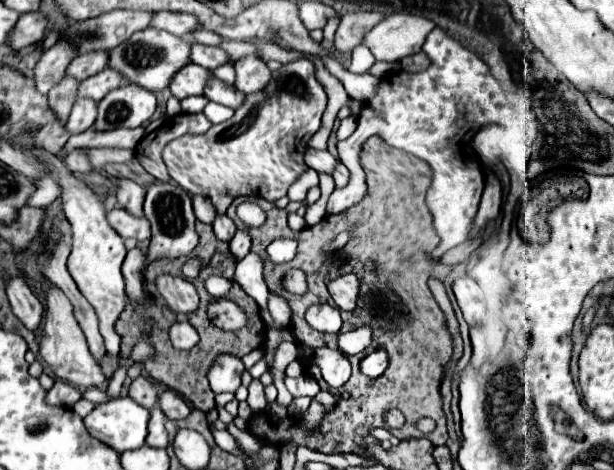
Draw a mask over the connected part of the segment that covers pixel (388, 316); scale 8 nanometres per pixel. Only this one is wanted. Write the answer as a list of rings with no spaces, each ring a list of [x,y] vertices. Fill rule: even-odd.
[[[371,136],[361,152],[361,164],[367,172],[367,194],[365,200],[359,202],[357,206],[335,214],[335,216],[325,216],[323,224],[307,226],[301,232],[293,232],[287,226],[287,210],[277,208],[273,202],[259,200],[255,196],[243,196],[235,198],[233,204],[227,210],[227,216],[237,224],[239,230],[245,230],[251,236],[251,252],[255,254],[265,254],[267,244],[271,244],[275,238],[285,236],[289,232],[289,238],[297,240],[297,254],[291,262],[285,262],[287,268],[301,268],[307,274],[309,282],[309,292],[305,296],[293,296],[285,292],[279,286],[281,280],[281,264],[269,262],[265,256],[265,280],[270,292],[281,292],[283,298],[289,302],[291,308],[291,324],[289,332],[293,338],[309,348],[337,348],[337,334],[323,334],[315,332],[307,322],[305,322],[305,312],[311,304],[317,302],[327,302],[333,304],[333,298],[327,292],[327,282],[343,276],[343,274],[355,274],[361,284],[361,292],[357,298],[357,308],[353,312],[343,312],[343,326],[341,332],[359,328],[363,324],[373,326],[373,342],[367,350],[363,350],[357,356],[349,356],[351,362],[351,378],[347,380],[345,386],[333,390],[323,378],[319,370],[309,370],[309,376],[315,378],[321,386],[321,390],[331,390],[333,394],[343,394],[349,392],[349,400],[339,400],[331,412],[325,414],[319,430],[323,430],[323,454],[333,454],[333,452],[347,452],[347,448],[355,448],[361,452],[361,448],[373,452],[377,446],[377,440],[371,436],[371,428],[385,428],[383,414],[389,408],[397,408],[405,414],[405,424],[399,430],[393,430],[393,436],[405,440],[405,438],[427,438],[433,446],[445,444],[447,442],[447,426],[445,426],[445,414],[441,408],[441,376],[443,368],[449,362],[453,354],[453,342],[445,326],[445,318],[441,308],[437,306],[429,286],[429,252],[439,244],[439,238],[431,226],[431,212],[427,210],[425,204],[425,192],[431,186],[431,168],[427,162],[419,160],[417,156],[411,156],[407,152],[397,148],[391,148],[385,144],[385,156],[383,156],[383,140],[379,136]],[[253,200],[261,204],[261,208],[267,214],[267,220],[261,228],[247,228],[243,222],[237,218],[235,208],[245,202]],[[351,230],[351,240],[347,246],[329,258],[321,254],[321,248],[333,240],[339,232]],[[373,260],[377,262],[377,268],[371,272],[363,270],[363,262]],[[425,342],[443,342],[443,366],[441,366],[441,354],[433,346],[425,346]],[[383,348],[389,354],[389,366],[387,370],[379,376],[369,380],[367,376],[361,376],[359,362],[371,354],[373,350]],[[423,416],[429,416],[437,422],[437,428],[431,434],[421,434],[415,426],[415,422]]]

